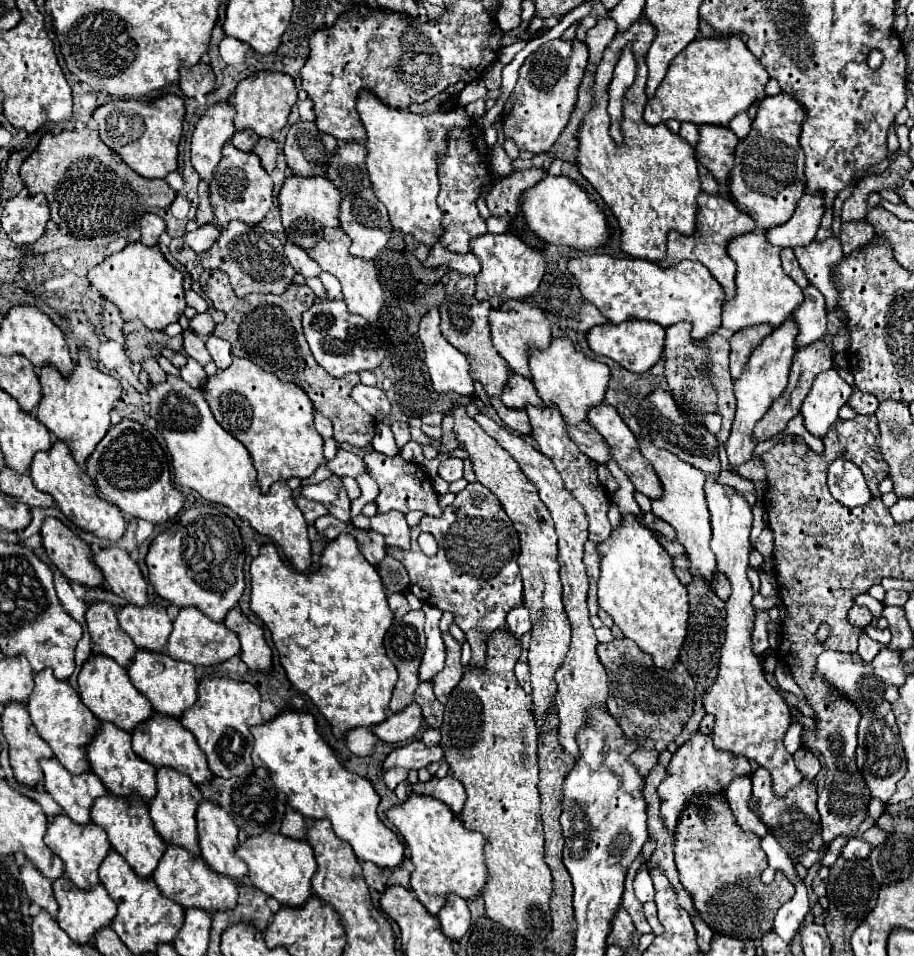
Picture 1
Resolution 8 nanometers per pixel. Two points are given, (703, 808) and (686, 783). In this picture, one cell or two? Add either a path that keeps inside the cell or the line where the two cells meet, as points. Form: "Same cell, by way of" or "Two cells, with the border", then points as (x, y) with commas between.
Two cells, with the border (674, 837), (676, 837), (677, 826), (680, 826), (684, 811), (692, 805), (692, 801), (696, 797), (720, 797), (721, 794), (724, 794)

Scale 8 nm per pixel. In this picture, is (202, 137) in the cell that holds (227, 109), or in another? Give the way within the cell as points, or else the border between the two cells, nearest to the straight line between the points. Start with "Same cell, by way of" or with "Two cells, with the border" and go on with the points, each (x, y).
Same cell, by way of (214, 126), (205, 139)

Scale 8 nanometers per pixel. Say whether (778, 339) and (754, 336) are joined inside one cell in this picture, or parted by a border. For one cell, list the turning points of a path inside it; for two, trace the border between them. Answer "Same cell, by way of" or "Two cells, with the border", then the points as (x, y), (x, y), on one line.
Two cells, with the border (734, 381), (737, 381), (741, 374), (744, 374), (751, 354), (771, 334), (772, 329)

